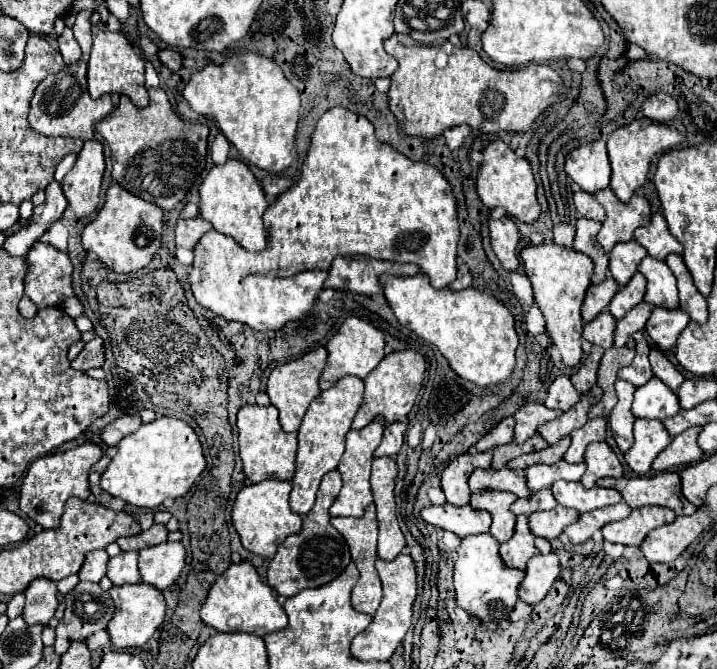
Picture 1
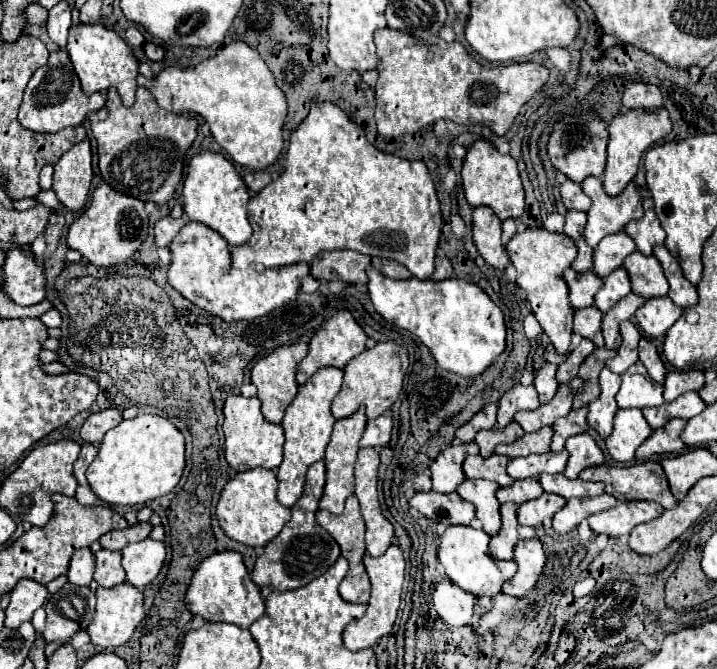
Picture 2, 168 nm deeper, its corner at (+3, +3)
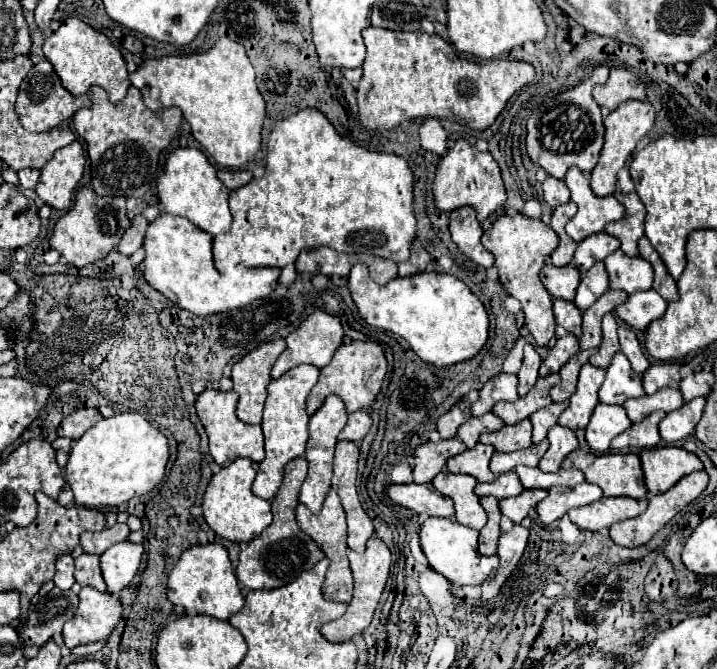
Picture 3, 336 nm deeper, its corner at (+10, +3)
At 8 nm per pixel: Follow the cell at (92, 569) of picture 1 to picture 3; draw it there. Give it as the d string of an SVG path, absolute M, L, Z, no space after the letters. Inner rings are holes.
M61 554L57 558L57 572L53 582L61 590L69 590L75 584L75 558L71 554Z

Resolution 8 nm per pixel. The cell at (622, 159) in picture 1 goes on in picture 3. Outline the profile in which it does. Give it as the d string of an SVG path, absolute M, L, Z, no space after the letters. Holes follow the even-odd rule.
M631 100L631 102L621 104L617 110L613 110L605 118L605 130L607 130L605 132L605 144L601 150L599 164L591 172L591 190L597 196L609 196L615 192L617 172L625 166L625 162L631 158L637 142L649 134L653 124L655 124L655 108L649 102L641 102L641 100Z

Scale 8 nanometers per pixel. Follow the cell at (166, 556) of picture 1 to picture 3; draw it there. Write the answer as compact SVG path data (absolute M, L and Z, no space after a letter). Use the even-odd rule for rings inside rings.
M129 540L113 544L101 554L101 570L107 582L107 590L119 594L137 576L143 560L143 544L133 544Z

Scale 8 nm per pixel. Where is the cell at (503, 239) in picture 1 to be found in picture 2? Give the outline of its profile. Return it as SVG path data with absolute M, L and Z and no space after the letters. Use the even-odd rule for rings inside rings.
M486 206L474 208L472 240L476 244L476 250L486 260L486 264L498 270L504 270L508 264L508 256L506 256L500 236L502 236L502 222L494 216L492 208L486 208Z

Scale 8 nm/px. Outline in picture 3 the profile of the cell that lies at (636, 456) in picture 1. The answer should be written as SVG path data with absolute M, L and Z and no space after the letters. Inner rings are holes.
M597 404L589 428L585 430L585 438L593 452L607 454L611 448L611 440L629 428L631 428L631 420L623 406Z

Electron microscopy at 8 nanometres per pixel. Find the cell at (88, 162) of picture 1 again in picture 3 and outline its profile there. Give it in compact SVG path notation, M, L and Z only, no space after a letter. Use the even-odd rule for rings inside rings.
M79 140L59 148L41 168L41 180L35 188L37 196L55 210L69 210L75 186L83 176L83 168L85 156Z

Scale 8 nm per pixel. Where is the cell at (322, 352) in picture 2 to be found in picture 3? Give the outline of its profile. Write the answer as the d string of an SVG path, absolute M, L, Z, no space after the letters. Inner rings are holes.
M315 310L313 314L307 316L307 320L285 338L287 342L287 350L283 352L281 360L277 360L277 364L273 366L273 378L283 376L287 370L299 366L299 364L313 364L317 368L323 368L325 364L329 364L329 360L333 358L333 354L339 350L339 346L343 344L345 332L341 326L341 320L337 316L331 316L323 310Z

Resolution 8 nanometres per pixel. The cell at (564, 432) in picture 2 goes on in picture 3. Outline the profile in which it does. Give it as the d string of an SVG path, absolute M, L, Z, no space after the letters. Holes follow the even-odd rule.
M561 402L561 404L551 404L549 408L543 408L541 412L535 412L529 420L533 422L533 444L539 444L541 440L547 438L549 428L557 426L557 418L559 414L569 406L569 402Z

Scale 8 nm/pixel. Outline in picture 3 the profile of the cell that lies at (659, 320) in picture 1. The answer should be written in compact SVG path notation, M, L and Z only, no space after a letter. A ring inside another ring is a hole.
M653 290L647 292L635 292L629 296L629 300L625 304L621 304L621 308L617 308L617 316L627 322L631 328L637 330L647 330L647 326L653 320L663 318L667 310L667 302Z

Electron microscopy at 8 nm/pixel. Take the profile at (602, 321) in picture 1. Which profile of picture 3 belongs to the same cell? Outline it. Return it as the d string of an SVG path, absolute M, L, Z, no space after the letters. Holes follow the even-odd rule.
M553 300L553 312L555 312L555 320L559 326L563 326L567 332L571 332L575 336L581 336L583 318L581 318L581 310L577 310L573 302Z

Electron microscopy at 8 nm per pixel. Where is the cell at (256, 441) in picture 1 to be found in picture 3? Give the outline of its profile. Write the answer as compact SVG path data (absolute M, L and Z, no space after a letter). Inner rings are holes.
M207 388L197 396L197 404L195 404L197 416L201 418L201 422L207 430L209 452L219 466L229 466L237 458L249 458L253 462L261 462L265 458L263 430L261 430L261 426L251 426L237 418L237 414L235 414L237 402L239 402L237 392L221 392L221 390L213 390L213 388Z

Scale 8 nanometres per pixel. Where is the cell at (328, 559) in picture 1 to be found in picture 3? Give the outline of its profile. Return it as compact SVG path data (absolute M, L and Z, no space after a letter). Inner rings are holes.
M303 456L297 460L291 460L287 464L283 486L279 488L277 496L271 502L273 524L269 528L265 528L265 532L261 532L261 536L257 536L249 544L245 544L239 554L239 566L237 566L235 574L243 586L247 586L251 590L281 588L281 586L289 584L291 578L297 578L301 572L311 570L313 564L317 564L321 558L325 558L325 554L321 554L321 548L317 546L317 542L311 536L307 536L295 520L295 506L299 504L299 490L307 478L307 470L309 470L309 464Z

